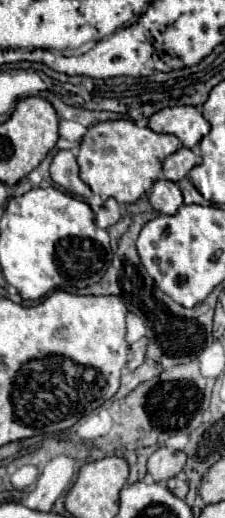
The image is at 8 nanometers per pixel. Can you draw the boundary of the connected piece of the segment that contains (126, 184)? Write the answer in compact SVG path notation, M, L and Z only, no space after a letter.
M109 120L109 122L97 122L93 124L87 134L81 140L79 146L79 168L81 168L81 180L93 190L93 194L101 196L103 200L115 198L121 204L133 204L137 202L143 194L147 194L157 178L161 178L161 166L163 160L179 150L181 140L175 134L157 134L151 128L139 128L131 120Z

